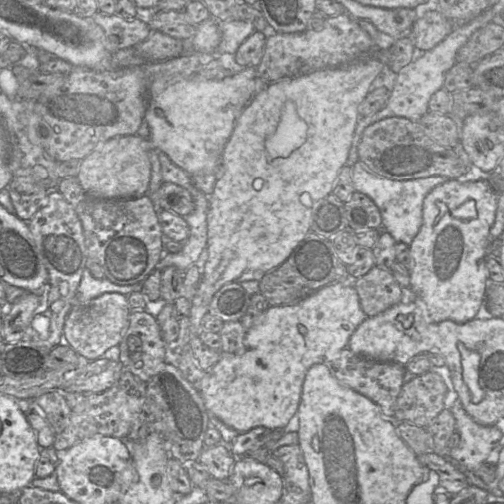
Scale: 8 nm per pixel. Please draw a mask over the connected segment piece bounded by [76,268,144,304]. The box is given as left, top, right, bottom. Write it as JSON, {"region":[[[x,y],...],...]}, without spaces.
{"region":[[[85,268],[78,286],[76,304],[85,304],[104,293],[119,293],[128,297],[131,293],[141,292],[143,283],[144,281],[128,286],[116,285],[106,278],[94,278],[89,269]]]}

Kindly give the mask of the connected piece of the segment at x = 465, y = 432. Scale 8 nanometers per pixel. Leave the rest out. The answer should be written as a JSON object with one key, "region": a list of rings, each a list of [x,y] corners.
{"region":[[[459,398],[450,411],[456,421],[456,432],[460,435],[459,444],[450,451],[450,456],[465,469],[474,472],[501,443],[502,429],[499,425],[477,423],[465,411]]]}

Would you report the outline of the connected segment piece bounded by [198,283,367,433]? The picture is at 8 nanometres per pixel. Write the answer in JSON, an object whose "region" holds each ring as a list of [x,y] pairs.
{"region":[[[335,283],[320,288],[313,294],[303,300],[289,305],[269,306],[266,312],[256,321],[256,323],[247,330],[244,344],[241,351],[238,353],[226,353],[221,351],[221,356],[218,362],[207,371],[206,375],[199,381],[198,391],[203,400],[203,404],[208,413],[221,420],[228,427],[236,430],[239,433],[245,433],[256,427],[265,427],[270,430],[277,428],[285,428],[299,407],[302,385],[307,371],[314,364],[330,364],[338,354],[347,347],[348,341],[355,329],[365,320],[367,316],[363,312],[357,291],[354,286]]]}

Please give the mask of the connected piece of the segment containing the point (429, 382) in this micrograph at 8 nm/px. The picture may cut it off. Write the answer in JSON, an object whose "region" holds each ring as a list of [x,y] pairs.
{"region":[[[434,372],[415,376],[403,384],[397,397],[393,421],[426,429],[444,409],[447,386]]]}

